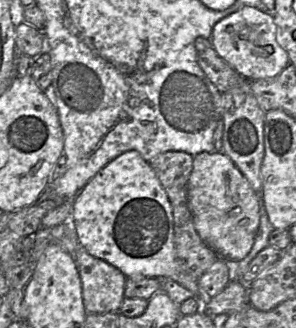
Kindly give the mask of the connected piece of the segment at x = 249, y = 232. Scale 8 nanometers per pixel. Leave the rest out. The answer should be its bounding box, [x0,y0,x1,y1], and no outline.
[188,152,260,262]

